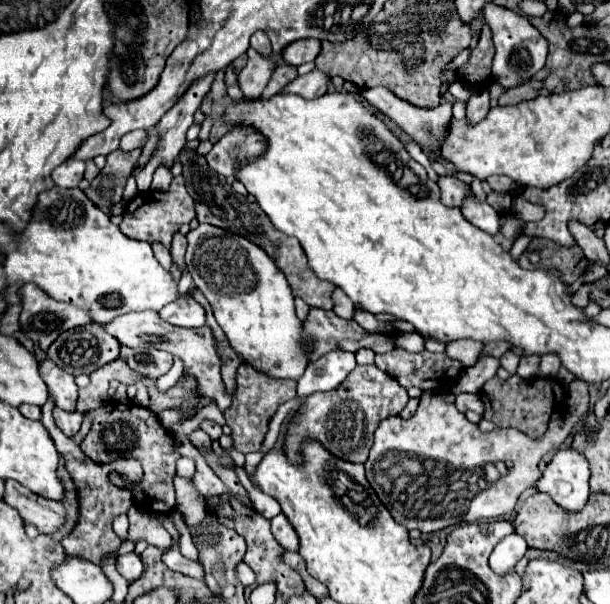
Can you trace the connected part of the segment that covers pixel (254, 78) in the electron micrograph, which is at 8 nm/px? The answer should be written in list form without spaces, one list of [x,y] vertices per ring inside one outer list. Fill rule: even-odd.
[[[253,48],[247,50],[247,56],[249,56],[249,62],[239,72],[239,84],[241,84],[245,98],[259,98],[261,92],[265,90],[273,70],[277,68],[277,62],[271,62],[271,60],[259,56]]]

